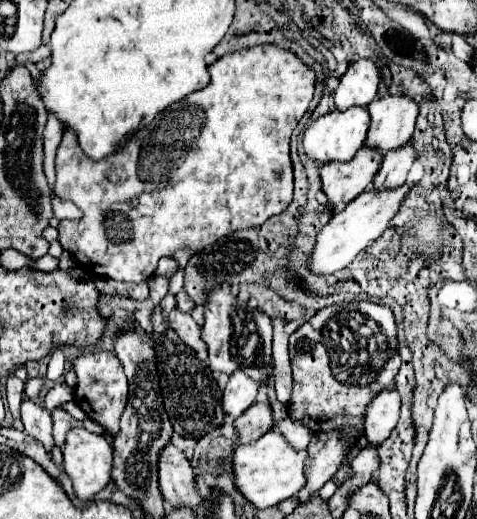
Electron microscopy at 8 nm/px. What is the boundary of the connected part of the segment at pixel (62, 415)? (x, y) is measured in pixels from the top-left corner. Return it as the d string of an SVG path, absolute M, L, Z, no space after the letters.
M57 407L51 411L51 417L53 417L53 439L59 447L63 447L65 443L65 433L71 429L71 427L79 427L83 425L83 421L77 421L73 419L65 409Z

